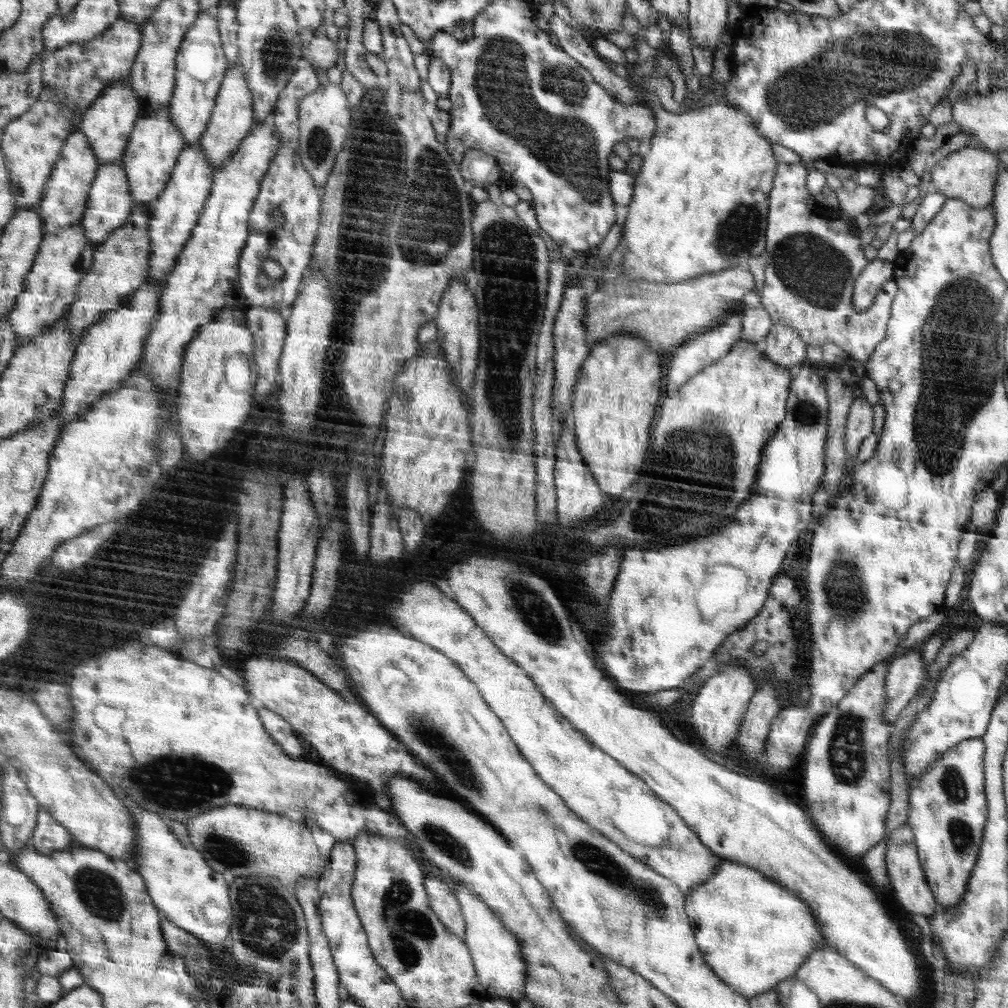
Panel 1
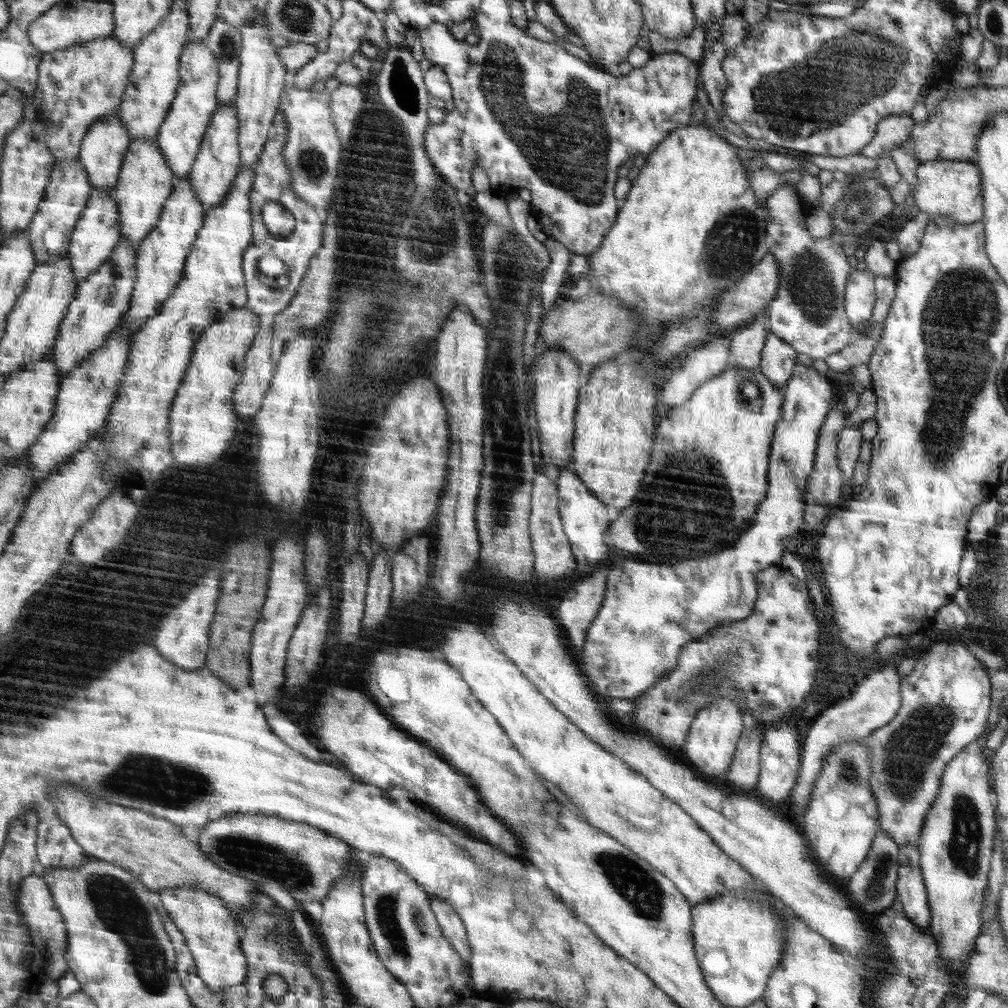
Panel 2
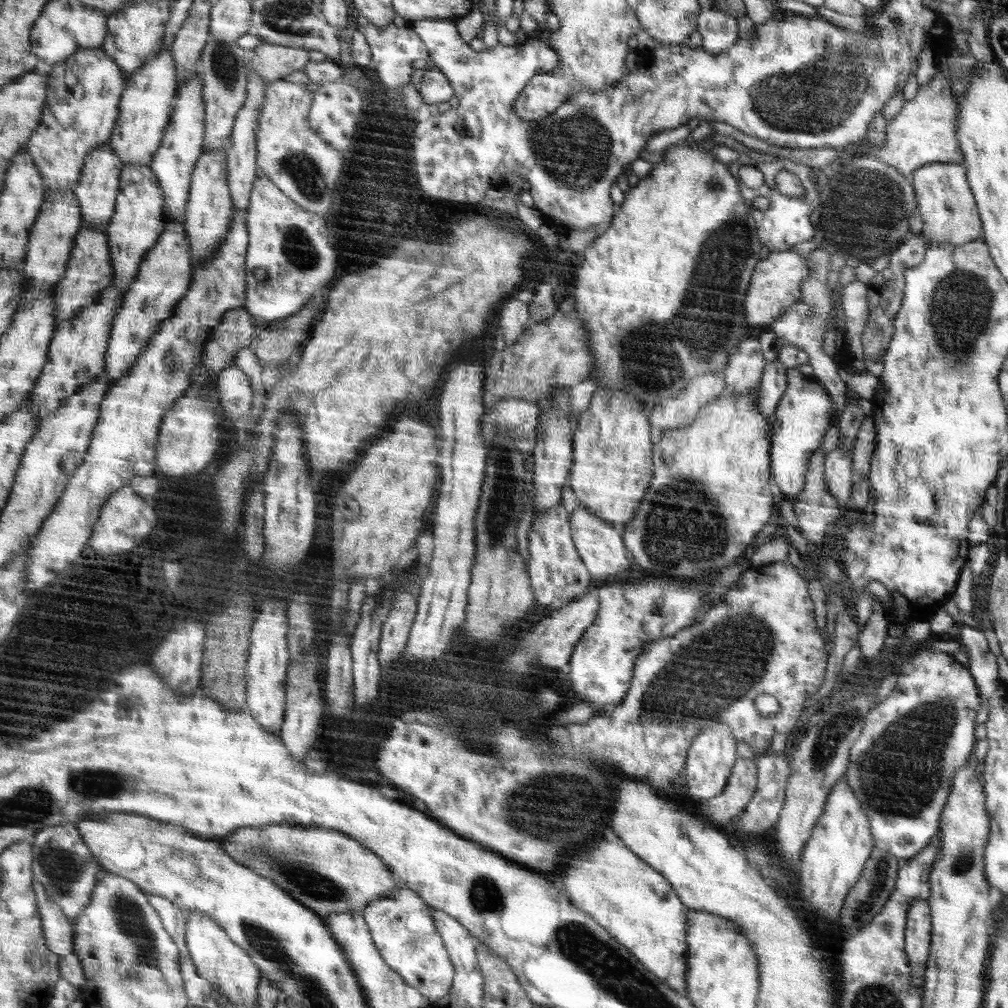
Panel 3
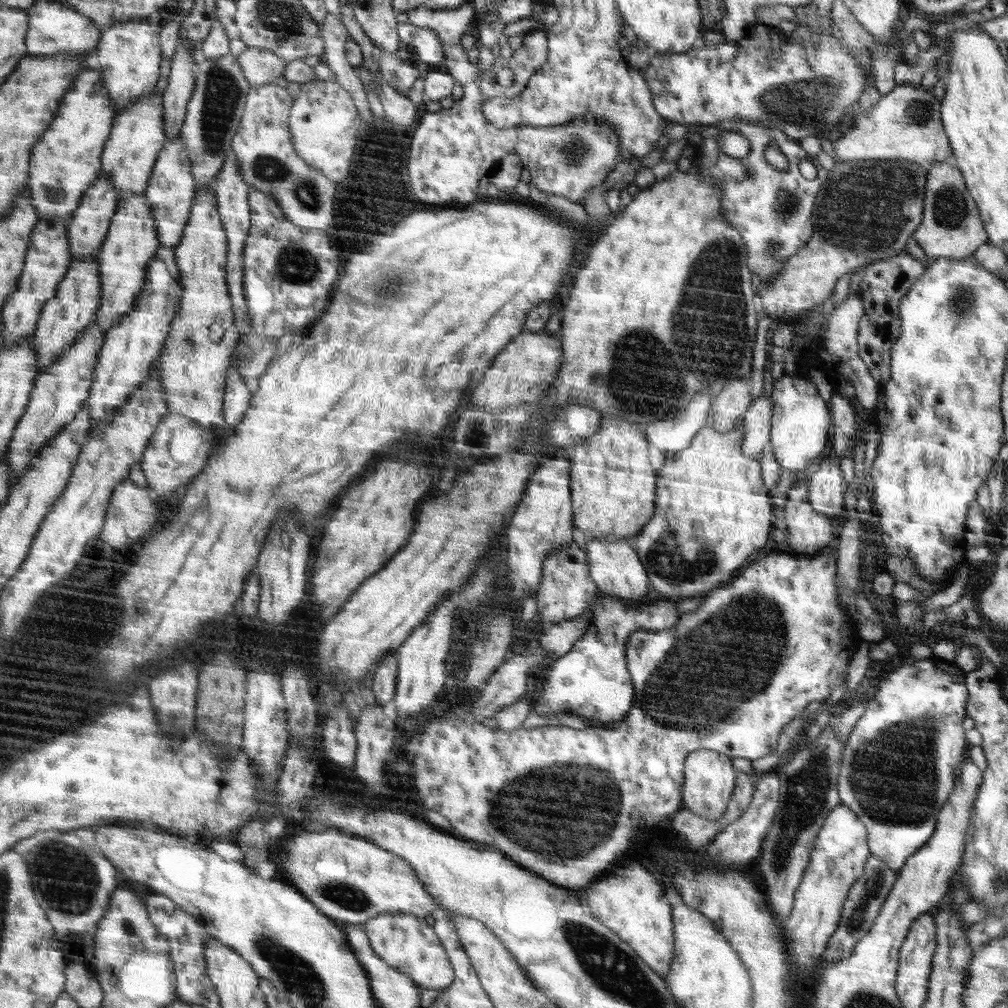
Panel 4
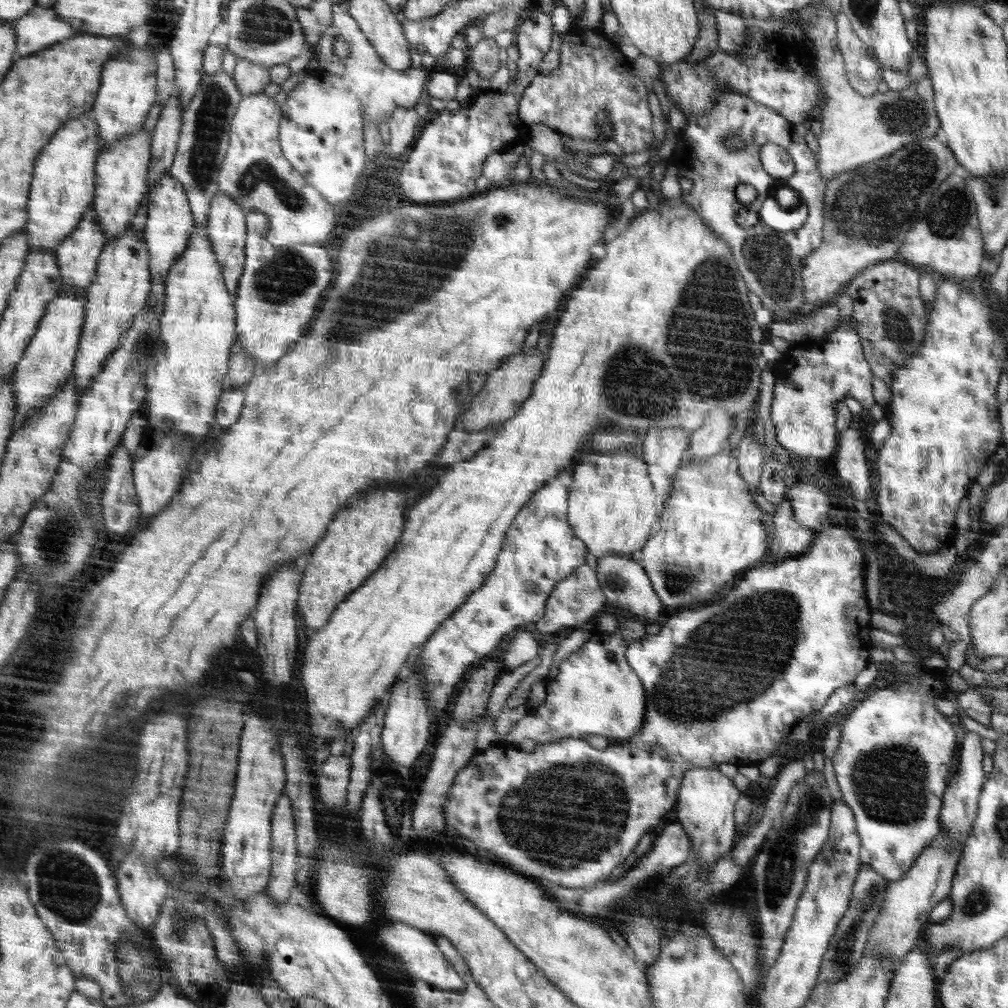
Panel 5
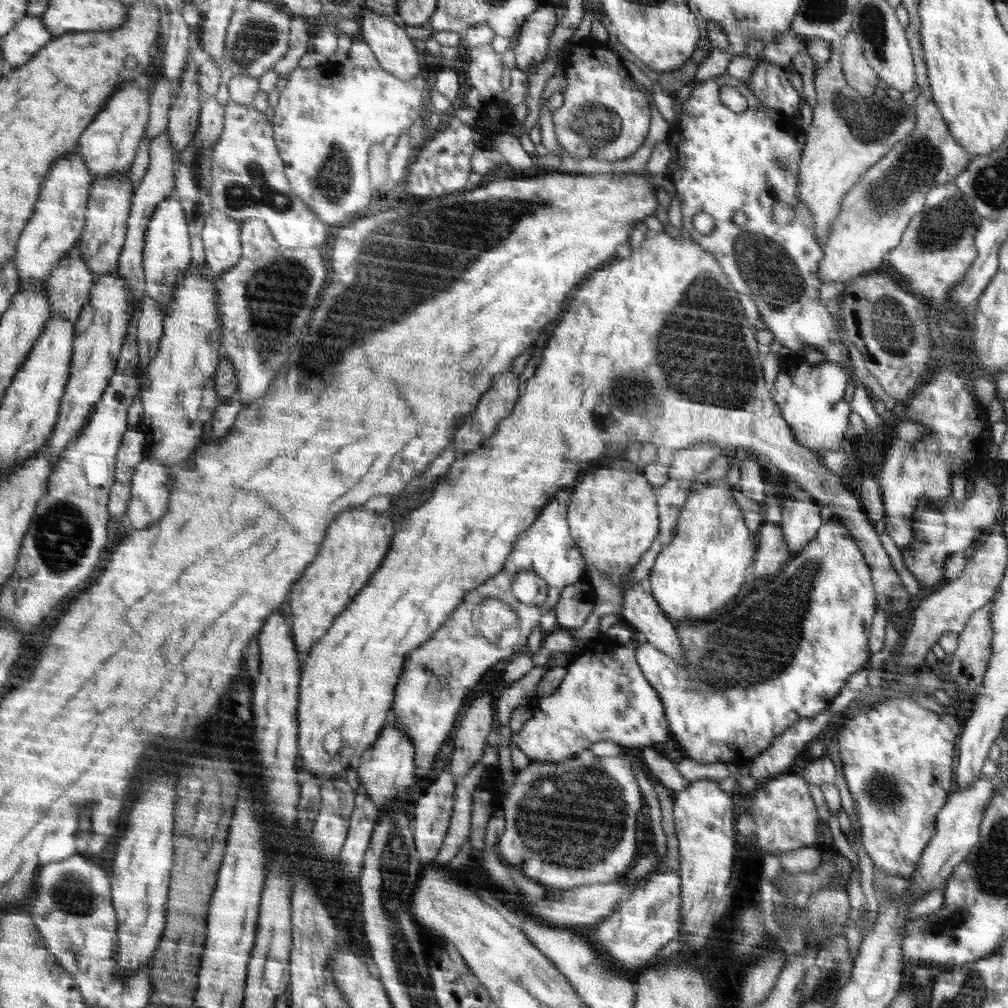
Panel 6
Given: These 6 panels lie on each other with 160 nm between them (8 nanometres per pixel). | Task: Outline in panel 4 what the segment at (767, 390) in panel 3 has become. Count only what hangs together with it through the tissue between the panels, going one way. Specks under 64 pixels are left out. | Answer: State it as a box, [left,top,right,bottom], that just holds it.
[743,396,773,458]

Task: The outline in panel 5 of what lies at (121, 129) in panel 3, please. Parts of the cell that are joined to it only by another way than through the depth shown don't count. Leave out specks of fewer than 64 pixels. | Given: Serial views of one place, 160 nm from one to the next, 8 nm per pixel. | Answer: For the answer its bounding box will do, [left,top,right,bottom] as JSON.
[94,130,153,241]

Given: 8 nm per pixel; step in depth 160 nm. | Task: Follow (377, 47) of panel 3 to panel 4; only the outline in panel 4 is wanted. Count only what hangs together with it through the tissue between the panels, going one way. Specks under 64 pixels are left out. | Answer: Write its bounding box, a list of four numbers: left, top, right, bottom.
[398,22,445,67]

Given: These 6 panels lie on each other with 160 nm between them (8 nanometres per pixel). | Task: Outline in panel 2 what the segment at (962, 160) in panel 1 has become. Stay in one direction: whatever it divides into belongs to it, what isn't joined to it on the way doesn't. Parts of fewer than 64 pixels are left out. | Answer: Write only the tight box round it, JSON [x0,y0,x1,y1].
[913,159,984,225]

